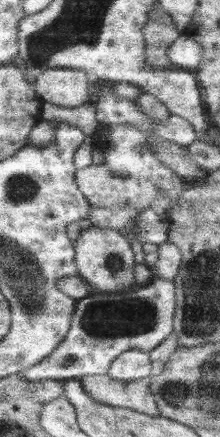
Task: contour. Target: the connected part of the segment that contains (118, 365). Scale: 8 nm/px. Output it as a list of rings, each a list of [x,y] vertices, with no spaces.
[[[127,350],[112,361],[107,373],[117,381],[130,382],[150,378],[151,368],[149,353],[141,350]]]

